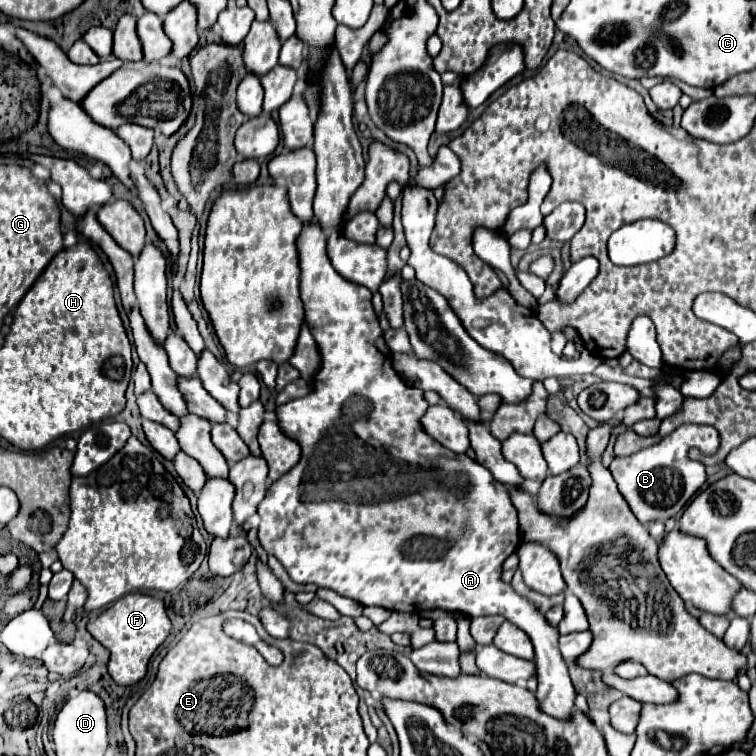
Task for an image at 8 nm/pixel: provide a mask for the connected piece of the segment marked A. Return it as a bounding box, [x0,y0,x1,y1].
[258,223,576,717]

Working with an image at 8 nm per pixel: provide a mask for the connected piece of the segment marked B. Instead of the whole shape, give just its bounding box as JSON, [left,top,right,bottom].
[610,425,720,525]

